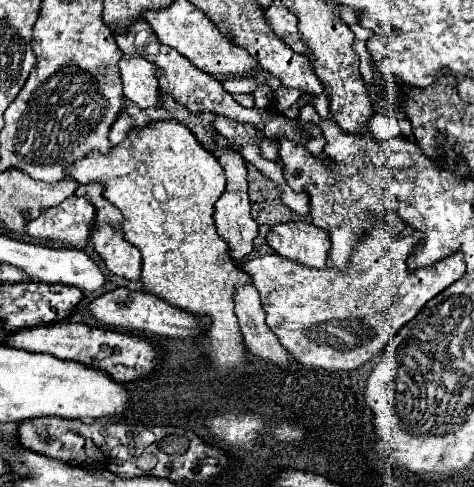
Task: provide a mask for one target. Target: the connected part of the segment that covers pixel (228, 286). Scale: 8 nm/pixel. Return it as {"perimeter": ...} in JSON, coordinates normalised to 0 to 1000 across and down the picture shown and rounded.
{"perimeter":[[[340,246],[319,251],[293,267],[276,267],[268,287],[251,300],[238,300],[226,320],[192,312],[146,345],[146,361],[167,378],[217,378],[217,402],[259,435],[264,456],[255,460],[255,472],[264,476],[264,493],[289,505],[302,526],[293,595],[314,600],[340,616],[357,616],[369,632],[382,632],[407,649],[437,649],[445,657],[437,678],[424,686],[432,698],[424,702],[424,723],[441,760],[462,768],[513,760],[525,739],[517,731],[521,715],[504,678],[504,657],[496,649],[492,600],[500,587],[523,581],[525,565],[496,546],[483,505],[462,489],[454,468],[454,415],[475,390],[475,357],[466,337],[458,337],[458,324],[420,296],[395,259],[378,255],[373,246]]]}

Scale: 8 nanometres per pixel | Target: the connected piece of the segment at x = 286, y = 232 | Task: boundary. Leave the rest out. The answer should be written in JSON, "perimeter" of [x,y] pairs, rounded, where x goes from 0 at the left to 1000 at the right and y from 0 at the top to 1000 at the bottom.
{"perimeter":[[[648,454],[584,460],[563,485],[563,501],[584,522],[627,534],[648,550],[686,554],[696,493],[692,478]]]}

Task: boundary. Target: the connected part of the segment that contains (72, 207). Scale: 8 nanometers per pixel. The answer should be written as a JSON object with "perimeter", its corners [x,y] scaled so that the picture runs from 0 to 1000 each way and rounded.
{"perimeter":[[[146,402],[124,423],[91,431],[78,452],[65,452],[65,460],[57,460],[57,476],[61,485],[91,489],[95,497],[124,497],[179,513],[192,485],[196,448],[200,423],[184,407]]]}

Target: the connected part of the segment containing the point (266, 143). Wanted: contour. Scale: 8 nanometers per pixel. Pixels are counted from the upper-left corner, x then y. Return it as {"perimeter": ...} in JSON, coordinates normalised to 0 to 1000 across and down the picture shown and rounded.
{"perimeter":[[[546,275],[546,279],[551,279],[551,320],[572,333],[584,333],[589,329],[589,292],[563,287],[555,275]]]}

